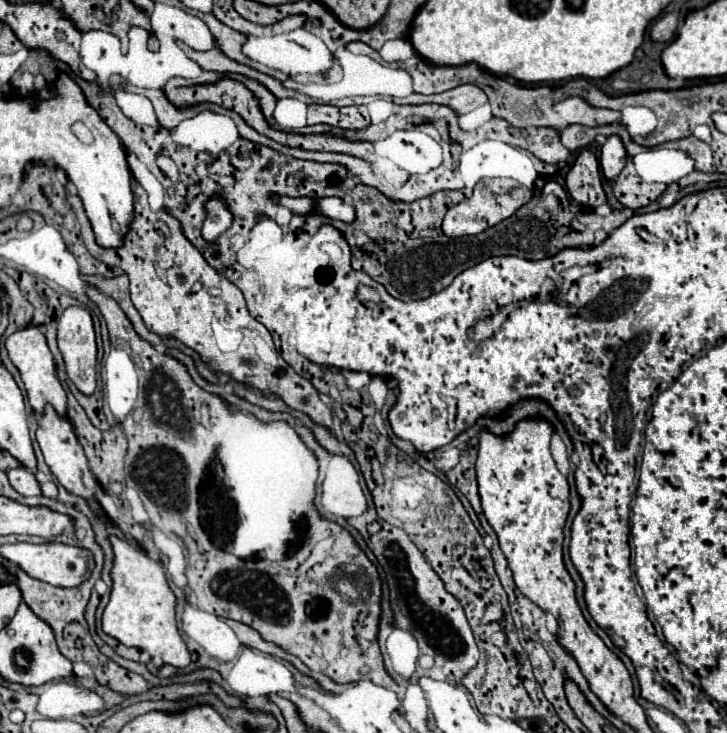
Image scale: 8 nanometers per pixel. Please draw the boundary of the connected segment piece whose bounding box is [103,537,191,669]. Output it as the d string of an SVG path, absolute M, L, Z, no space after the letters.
M113 537L111 545L115 553L115 565L111 571L113 591L103 613L103 631L127 647L149 651L153 661L169 663L179 669L187 667L191 655L177 629L177 597L167 583L163 567L127 541Z

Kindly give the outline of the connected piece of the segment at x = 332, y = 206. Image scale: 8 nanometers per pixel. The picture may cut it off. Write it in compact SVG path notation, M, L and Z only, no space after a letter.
M327 197L327 199L321 199L319 205L317 205L317 211L331 217L331 219L341 219L341 221L353 221L353 205L343 201L343 199L337 199L337 197Z

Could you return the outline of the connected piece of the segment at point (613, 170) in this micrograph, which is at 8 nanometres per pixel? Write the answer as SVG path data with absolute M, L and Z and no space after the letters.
M611 135L607 139L607 143L603 145L601 157L599 157L603 175L607 179L617 177L621 173L621 169L625 167L625 161L627 161L627 151L625 151L625 145L623 145L621 137L619 135Z

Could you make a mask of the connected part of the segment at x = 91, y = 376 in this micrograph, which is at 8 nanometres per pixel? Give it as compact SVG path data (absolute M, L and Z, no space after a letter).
M69 307L63 311L63 315L59 319L57 341L59 341L59 351L63 355L65 371L67 371L69 379L75 383L75 387L81 393L91 395L97 387L97 343L95 343L93 319L85 307Z

